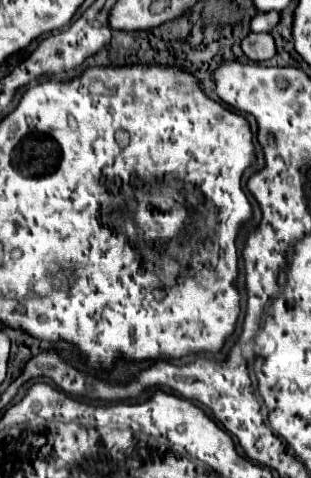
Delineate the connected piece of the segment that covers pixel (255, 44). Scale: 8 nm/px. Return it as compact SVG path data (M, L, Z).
M250 33L248 37L244 37L240 45L242 45L244 55L250 57L252 61L264 61L276 55L274 39L270 33Z

